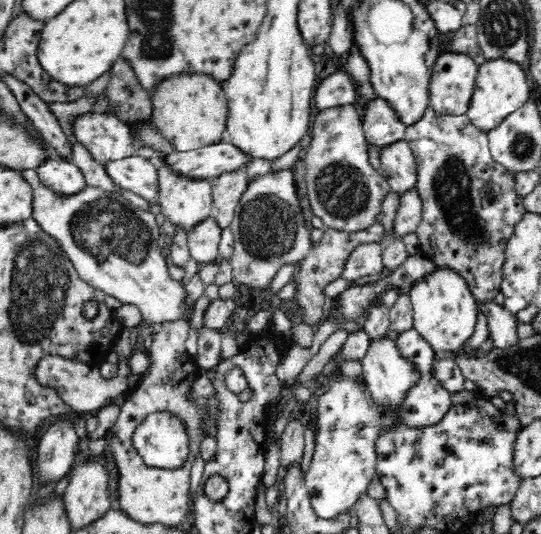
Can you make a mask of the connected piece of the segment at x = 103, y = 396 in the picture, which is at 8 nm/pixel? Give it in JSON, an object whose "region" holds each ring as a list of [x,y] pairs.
{"region":[[[48,354],[32,367],[32,375],[43,387],[55,390],[65,402],[65,405],[69,405],[77,412],[91,412],[93,414],[86,421],[85,427],[87,434],[90,435],[97,428],[97,416],[95,413],[101,408],[111,405],[112,400],[122,392],[129,391],[127,384],[129,384],[129,378],[133,376],[133,371],[129,368],[129,365],[121,365],[118,368],[118,375],[109,380],[100,373],[99,365],[57,354]]]}

